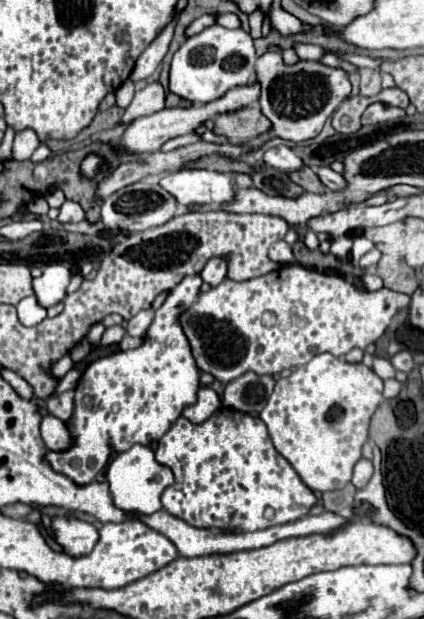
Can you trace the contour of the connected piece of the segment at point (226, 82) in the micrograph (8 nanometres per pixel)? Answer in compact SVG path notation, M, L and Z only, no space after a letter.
M212 25L202 33L188 37L174 53L168 89L196 105L206 105L222 97L232 87L248 85L254 75L254 61L254 43L244 29L226 29L222 25Z

